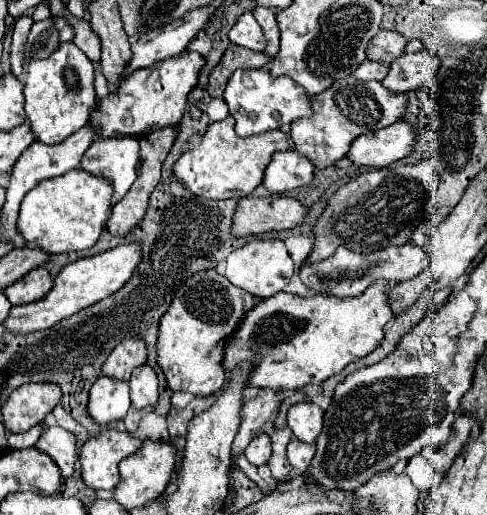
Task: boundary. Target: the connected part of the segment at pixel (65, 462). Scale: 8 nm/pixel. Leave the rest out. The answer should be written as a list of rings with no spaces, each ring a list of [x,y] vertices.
[[[45,421],[41,423],[41,427],[43,427],[43,435],[35,447],[47,453],[57,463],[63,477],[69,477],[77,465],[75,435],[59,425],[47,425]]]

